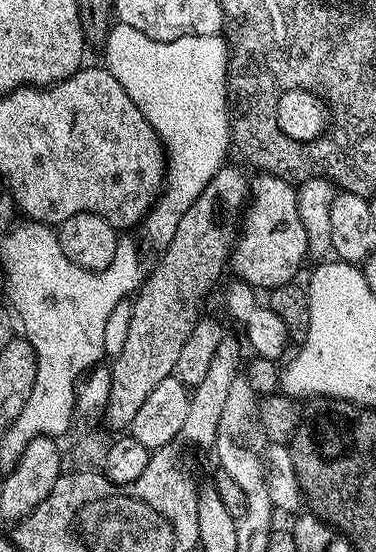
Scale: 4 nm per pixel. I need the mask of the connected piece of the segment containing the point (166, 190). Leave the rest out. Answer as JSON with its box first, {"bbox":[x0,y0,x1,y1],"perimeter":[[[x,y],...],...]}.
{"bbox":[102,22,230,249],"perimeter":[[[117,22],[102,44],[102,51],[106,69],[126,89],[130,101],[142,109],[142,117],[164,144],[164,186],[142,220],[149,245],[163,249],[174,241],[182,213],[198,201],[214,173],[225,166],[228,151],[230,155],[228,45],[220,35],[154,41],[146,33]]]}

